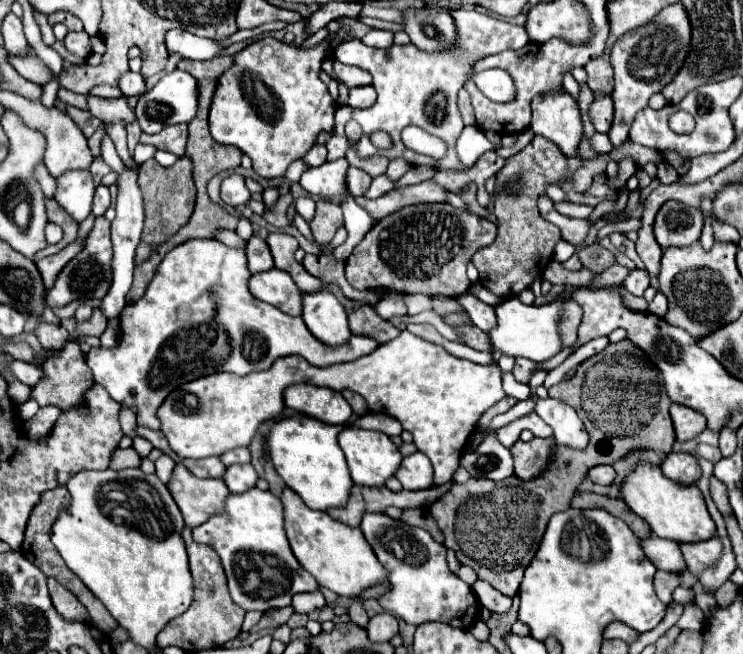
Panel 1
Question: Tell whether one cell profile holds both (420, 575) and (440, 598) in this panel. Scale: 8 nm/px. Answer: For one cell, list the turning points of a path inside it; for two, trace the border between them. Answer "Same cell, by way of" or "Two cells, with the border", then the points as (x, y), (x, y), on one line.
Same cell, by way of (432, 586)

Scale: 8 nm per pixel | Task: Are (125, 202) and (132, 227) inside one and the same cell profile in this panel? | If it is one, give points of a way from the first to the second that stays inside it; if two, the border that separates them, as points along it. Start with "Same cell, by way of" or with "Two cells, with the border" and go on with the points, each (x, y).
Same cell, by way of (127, 215)

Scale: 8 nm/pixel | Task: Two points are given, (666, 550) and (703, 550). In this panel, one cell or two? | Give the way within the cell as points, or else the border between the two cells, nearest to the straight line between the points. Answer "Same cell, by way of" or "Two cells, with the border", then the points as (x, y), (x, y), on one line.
Two cells, with the border (677, 542), (677, 546), (680, 548), (681, 551), (681, 558), (684, 558), (687, 570)

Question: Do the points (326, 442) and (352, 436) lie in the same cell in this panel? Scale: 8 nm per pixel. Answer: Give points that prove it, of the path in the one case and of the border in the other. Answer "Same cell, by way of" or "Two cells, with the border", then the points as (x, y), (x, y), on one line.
Two cells, with the border (342, 427), (340, 433), (338, 433), (337, 440), (340, 444), (341, 450), (344, 452), (350, 477), (352, 478), (352, 481), (355, 484)

